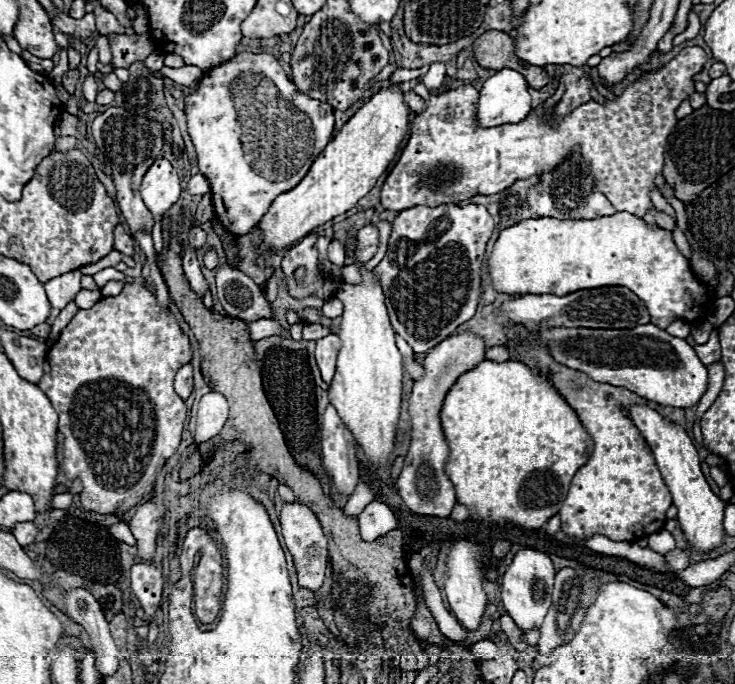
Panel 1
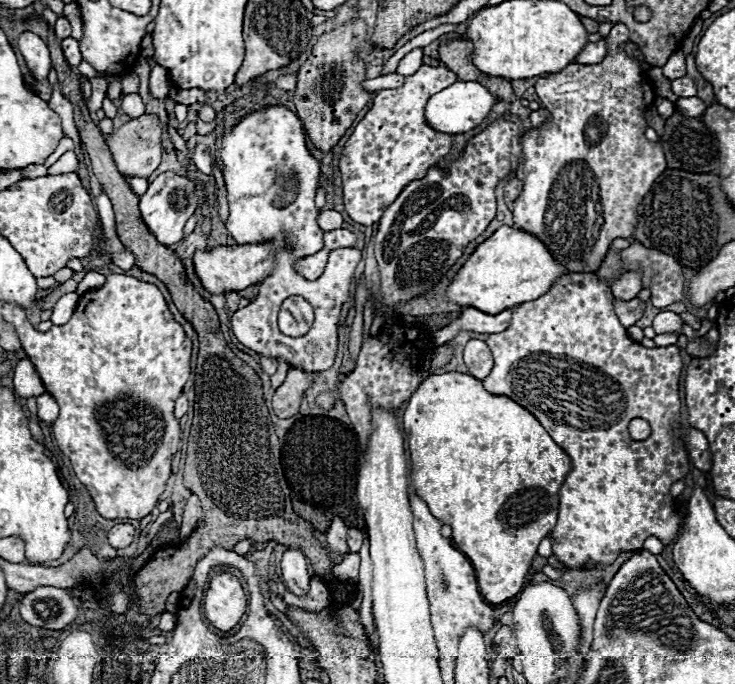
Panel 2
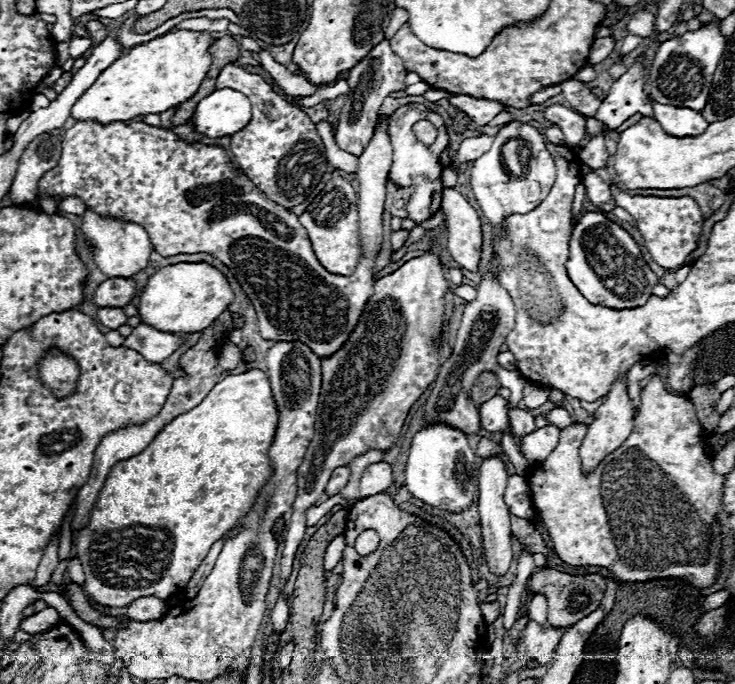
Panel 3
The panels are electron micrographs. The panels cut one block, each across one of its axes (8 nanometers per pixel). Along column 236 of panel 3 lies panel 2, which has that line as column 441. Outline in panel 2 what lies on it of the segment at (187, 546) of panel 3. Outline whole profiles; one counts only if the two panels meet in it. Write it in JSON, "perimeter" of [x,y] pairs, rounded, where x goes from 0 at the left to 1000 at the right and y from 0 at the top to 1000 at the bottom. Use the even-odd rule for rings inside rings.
{"perimeter":[[[604,544],[604,547],[582,550],[569,564],[569,570],[561,576],[561,582],[555,588],[555,596],[550,602],[550,629],[555,632],[555,649],[558,649],[558,664],[561,664],[561,708],[566,713],[566,722],[582,737],[585,749],[593,757],[599,757],[601,766],[612,766],[615,769],[615,789],[620,792],[623,804],[629,804],[631,813],[642,822],[642,827],[648,833],[648,848],[650,848],[653,868],[664,880],[669,880],[669,883],[683,883],[691,874],[702,871],[710,863],[713,851],[716,851],[716,839],[718,839],[724,816],[727,816],[727,810],[732,804],[732,795],[756,769],[756,757],[759,757],[759,716],[762,716],[762,711],[767,708],[770,696],[778,687],[776,667],[748,640],[748,635],[740,629],[740,623],[732,617],[732,611],[721,599],[716,599],[713,594],[702,591],[691,579],[680,579],[680,576],[664,573],[656,564],[653,556],[648,556],[639,547],[629,547],[629,544]]]}

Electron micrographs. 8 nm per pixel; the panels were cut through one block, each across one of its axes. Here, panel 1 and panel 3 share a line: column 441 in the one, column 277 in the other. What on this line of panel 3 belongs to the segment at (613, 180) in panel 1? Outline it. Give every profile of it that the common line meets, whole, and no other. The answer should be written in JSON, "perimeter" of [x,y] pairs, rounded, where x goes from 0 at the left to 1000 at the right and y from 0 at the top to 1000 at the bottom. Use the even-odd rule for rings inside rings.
{"perimeter":[[[318,94],[299,102],[294,129],[321,129],[324,135],[332,135],[343,152],[340,178],[327,193],[313,199],[313,222],[321,240],[376,298],[386,304],[411,298],[446,246],[441,211],[427,187],[427,178],[408,158],[395,155],[381,137],[376,137],[359,114],[332,105]],[[389,228],[400,228],[400,237],[386,237]]]}

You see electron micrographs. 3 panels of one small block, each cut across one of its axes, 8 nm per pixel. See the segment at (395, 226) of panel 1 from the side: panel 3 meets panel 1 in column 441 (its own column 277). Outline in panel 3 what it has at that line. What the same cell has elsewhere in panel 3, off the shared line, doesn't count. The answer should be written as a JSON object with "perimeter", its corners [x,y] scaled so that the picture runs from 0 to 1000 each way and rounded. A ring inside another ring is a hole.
{"perimeter":[[[103,178],[95,190],[90,190],[87,202],[84,202],[84,228],[76,240],[76,246],[65,249],[54,263],[52,263],[52,287],[71,287],[71,289],[93,289],[93,287],[106,287],[117,304],[125,304],[131,313],[136,316],[161,316],[166,322],[174,325],[185,325],[190,327],[207,354],[207,363],[218,371],[218,374],[239,374],[239,371],[269,371],[269,368],[283,368],[291,377],[297,377],[302,386],[307,386],[313,392],[313,398],[318,398],[318,404],[324,406],[332,430],[340,436],[348,462],[351,462],[351,485],[359,497],[370,497],[370,500],[411,500],[419,503],[419,509],[424,509],[424,515],[430,515],[430,520],[449,520],[454,518],[476,491],[476,485],[482,482],[498,439],[506,433],[509,427],[509,401],[506,401],[506,389],[509,389],[509,374],[512,365],[517,363],[520,354],[520,307],[522,307],[522,289],[525,289],[525,257],[528,249],[533,243],[533,211],[528,205],[525,187],[517,187],[501,216],[495,219],[495,225],[487,231],[487,319],[490,319],[490,348],[493,348],[493,363],[495,363],[495,377],[487,386],[487,395],[479,404],[460,404],[460,401],[449,401],[427,374],[424,368],[424,357],[419,348],[419,339],[414,336],[414,330],[405,322],[381,322],[381,316],[397,316],[395,307],[381,304],[378,298],[373,298],[370,292],[365,292],[365,287],[359,281],[354,281],[335,257],[327,246],[321,246],[316,240],[316,234],[310,231],[310,225],[299,216],[299,213],[280,213],[280,211],[253,211],[250,205],[245,205],[239,196],[234,196],[231,190],[223,187],[210,187],[201,184],[196,178],[152,178],[150,184],[136,184],[131,178]]]}

